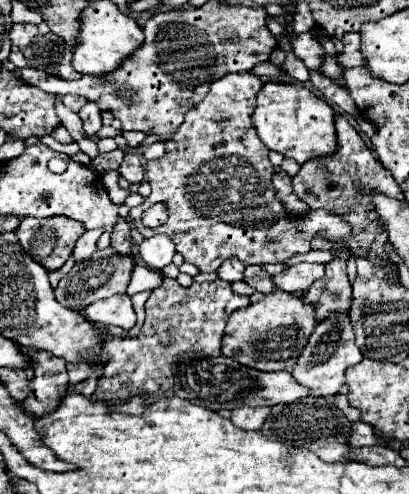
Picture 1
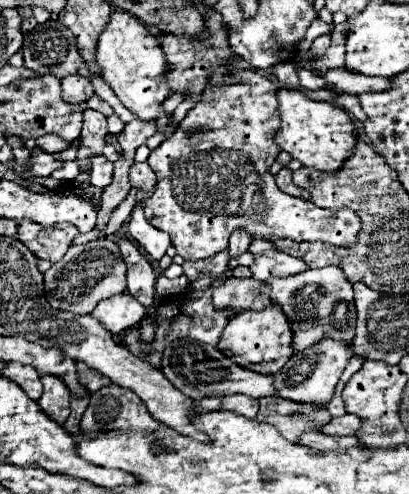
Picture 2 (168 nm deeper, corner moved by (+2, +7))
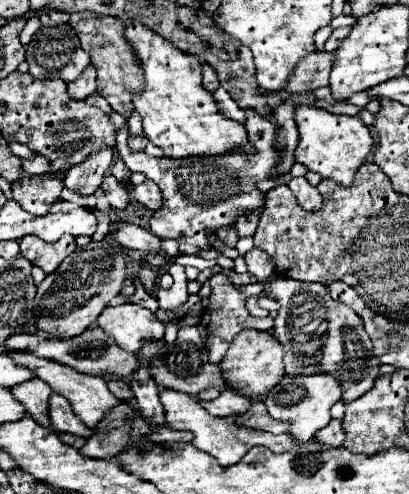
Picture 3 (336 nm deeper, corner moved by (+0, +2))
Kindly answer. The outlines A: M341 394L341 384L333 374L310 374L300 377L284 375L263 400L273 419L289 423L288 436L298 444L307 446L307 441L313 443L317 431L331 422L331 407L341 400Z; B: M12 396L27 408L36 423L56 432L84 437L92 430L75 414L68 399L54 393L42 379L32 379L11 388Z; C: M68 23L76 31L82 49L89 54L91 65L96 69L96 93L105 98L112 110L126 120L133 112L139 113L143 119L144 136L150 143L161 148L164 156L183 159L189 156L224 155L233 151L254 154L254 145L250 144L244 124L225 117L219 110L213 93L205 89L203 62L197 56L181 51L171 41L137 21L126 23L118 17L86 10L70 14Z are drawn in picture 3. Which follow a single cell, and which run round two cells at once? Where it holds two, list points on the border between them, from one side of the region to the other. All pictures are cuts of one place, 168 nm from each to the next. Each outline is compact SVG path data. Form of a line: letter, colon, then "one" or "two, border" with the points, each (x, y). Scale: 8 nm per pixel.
A: one
B: two, border (53, 392), (48, 401), (48, 414), (50, 424), (54, 429)
C: two, border (128, 23), (124, 36), (144, 76), (144, 88), (132, 99), (135, 111)

